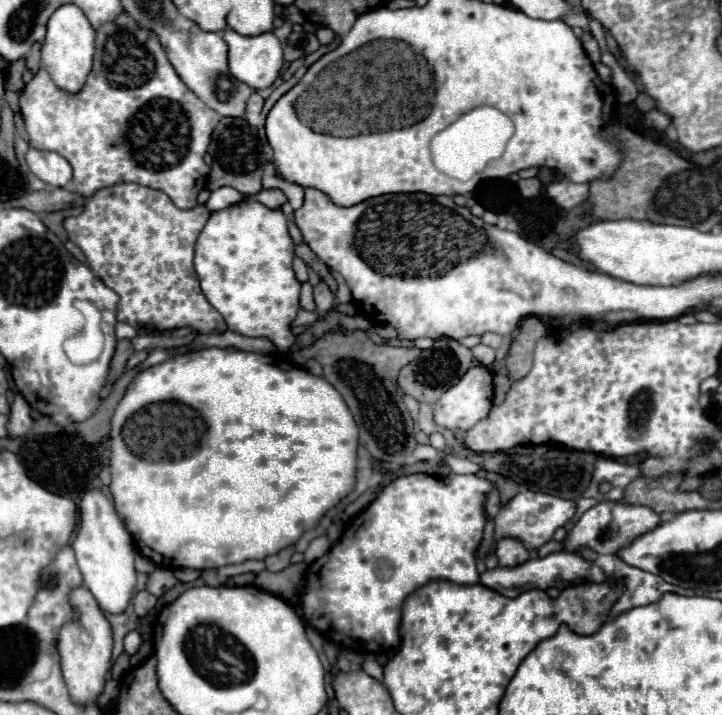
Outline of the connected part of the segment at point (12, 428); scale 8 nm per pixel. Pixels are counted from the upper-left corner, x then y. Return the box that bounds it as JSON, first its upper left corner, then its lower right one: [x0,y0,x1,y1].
[8,394,34,436]

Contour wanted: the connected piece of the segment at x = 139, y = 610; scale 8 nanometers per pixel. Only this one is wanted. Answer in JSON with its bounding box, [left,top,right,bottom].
[132,590,158,618]

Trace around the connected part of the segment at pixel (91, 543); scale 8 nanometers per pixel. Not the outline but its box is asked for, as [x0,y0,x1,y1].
[72,488,138,614]

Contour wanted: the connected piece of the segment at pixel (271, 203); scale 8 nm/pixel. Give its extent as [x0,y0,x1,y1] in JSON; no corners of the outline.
[252,188,286,208]

